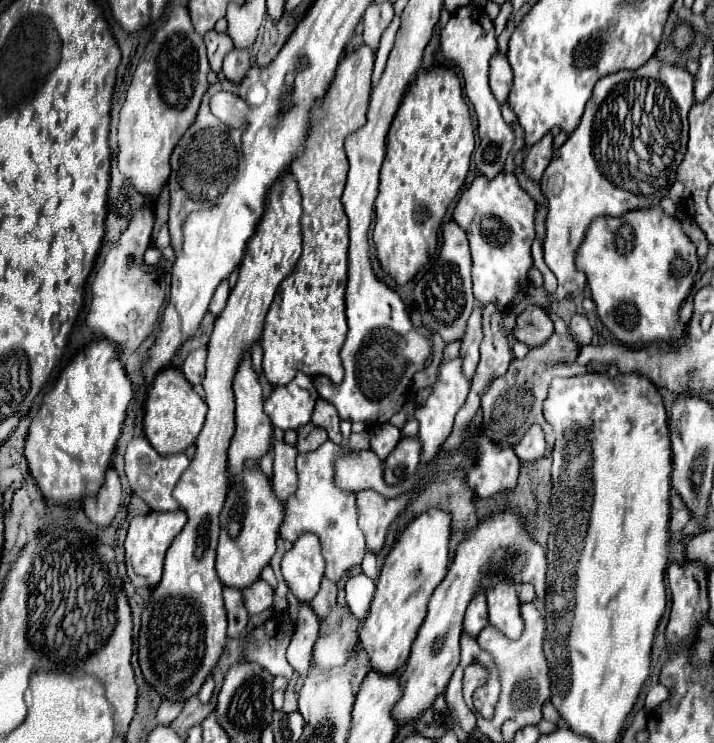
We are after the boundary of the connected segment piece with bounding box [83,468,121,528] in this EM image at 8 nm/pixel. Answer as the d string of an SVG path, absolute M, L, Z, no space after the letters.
M109 468L97 496L87 496L83 502L83 508L85 508L87 518L93 524L105 528L111 524L113 516L117 514L119 502L121 502L121 482L115 468Z

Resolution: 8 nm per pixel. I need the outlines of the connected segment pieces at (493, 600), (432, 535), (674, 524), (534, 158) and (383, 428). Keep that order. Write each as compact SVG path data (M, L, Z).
M501 582L497 588L487 592L489 624L501 630L509 640L517 640L523 632L523 620L519 616L519 600L515 586Z
M429 508L407 522L405 530L389 550L377 578L377 590L369 614L359 630L359 640L363 642L373 670L393 674L405 666L419 624L425 618L429 596L447 574L449 538L451 514L441 508Z
M673 496L671 498L671 522L669 522L669 530L673 534L679 534L689 520L691 520L691 512L685 508L683 500L679 496Z
M547 132L547 134L527 152L527 156L525 156L525 160L523 160L523 174L525 174L531 182L535 182L535 184L539 184L539 180L541 180L541 176L543 176L549 160L553 158L551 142L553 142L553 134Z
M381 424L369 430L369 448L379 456L379 460L385 460L387 454L397 446L397 442L401 440L401 432L399 428L391 426L391 424Z

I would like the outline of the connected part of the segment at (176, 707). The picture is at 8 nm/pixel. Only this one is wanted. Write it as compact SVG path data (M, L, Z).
M163 700L161 704L159 704L159 710L157 710L157 724L171 724L177 716L179 716L179 712L181 712L181 704L179 702L169 702L169 700Z

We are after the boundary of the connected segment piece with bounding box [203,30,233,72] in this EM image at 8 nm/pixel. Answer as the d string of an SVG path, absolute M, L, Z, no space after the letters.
M215 30L209 32L203 40L205 40L205 46L207 46L207 58L209 58L211 70L219 72L223 58L233 50L233 40L229 36L217 34Z

